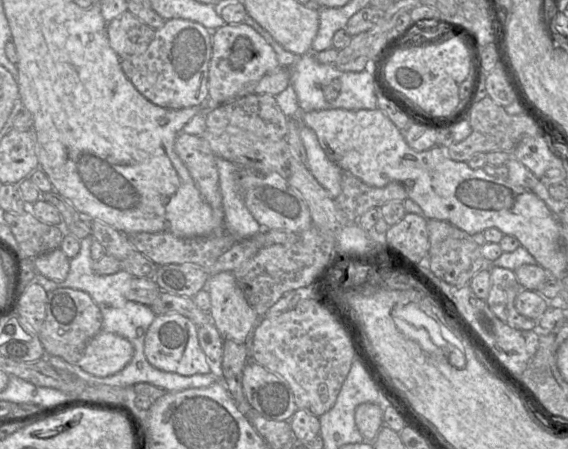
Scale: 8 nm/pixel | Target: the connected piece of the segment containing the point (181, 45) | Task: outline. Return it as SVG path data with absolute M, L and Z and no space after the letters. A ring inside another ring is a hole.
M171 18L155 31L148 48L141 54L120 58L125 75L136 89L150 102L168 109L182 109L200 105L209 99L208 73L212 56L212 36L209 30L198 22Z

